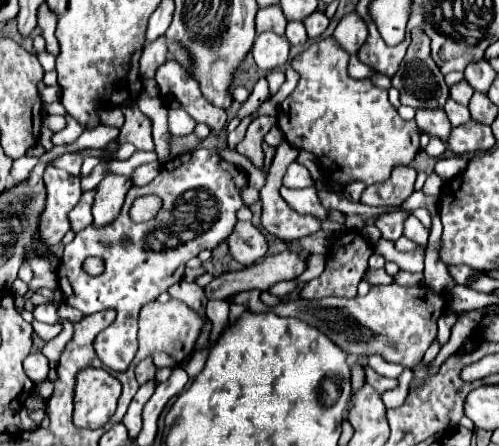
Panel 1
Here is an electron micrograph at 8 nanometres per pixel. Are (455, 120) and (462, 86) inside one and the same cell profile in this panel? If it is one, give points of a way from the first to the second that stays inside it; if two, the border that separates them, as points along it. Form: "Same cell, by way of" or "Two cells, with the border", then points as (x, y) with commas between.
Two cells, with the border (449, 97), (456, 100), (456, 102), (459, 102), (460, 104), (463, 104), (464, 106), (468, 107)

